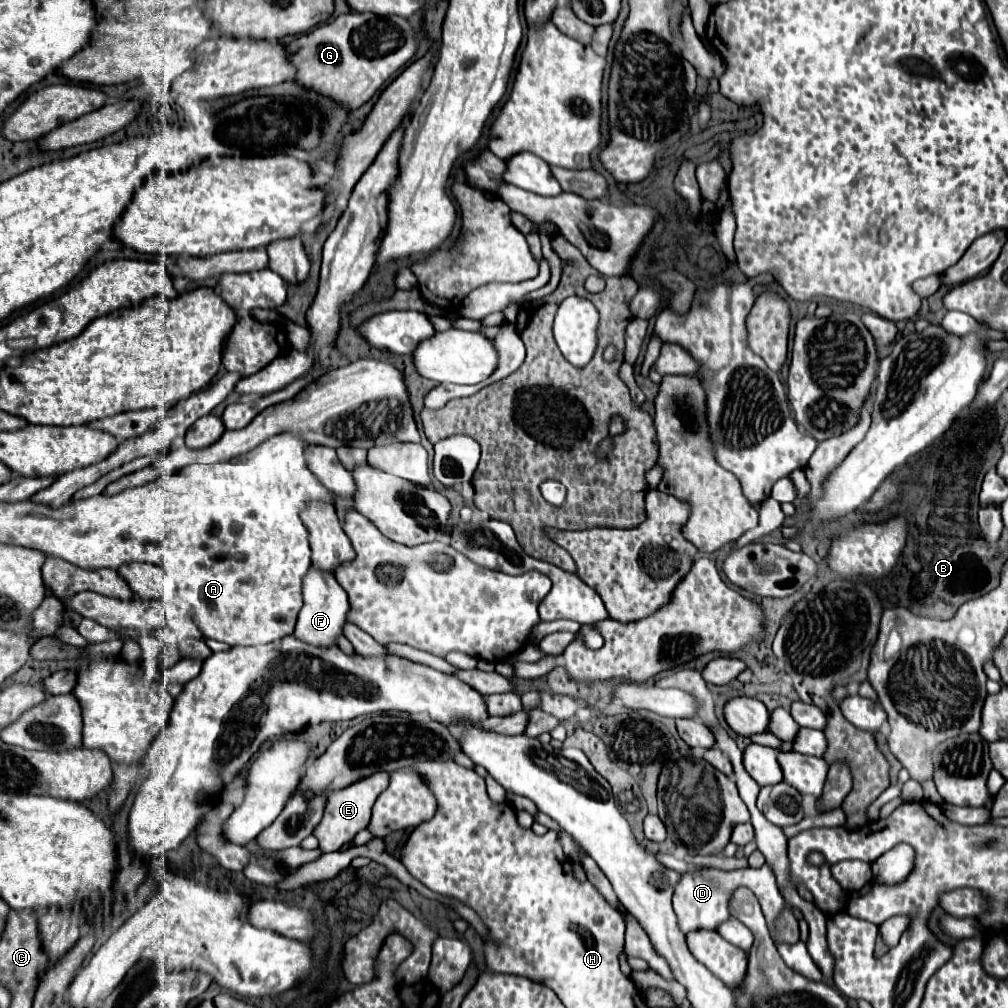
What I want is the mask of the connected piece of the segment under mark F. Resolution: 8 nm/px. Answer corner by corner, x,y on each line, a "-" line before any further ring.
310,568
304,576
304,606
298,616
298,624
294,630
294,636
306,644
312,644
316,648
332,648
338,644
338,638
342,636
344,624
348,622
346,614
350,610
348,594
342,590
342,586
336,582
336,578
328,572
320,572

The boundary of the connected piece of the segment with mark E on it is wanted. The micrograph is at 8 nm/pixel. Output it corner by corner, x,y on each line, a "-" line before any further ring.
378,772
372,774
364,780
358,780
356,784
344,788
344,790
336,790
328,794
328,806
324,812
322,822
318,824
318,828
314,830
314,836
320,840
320,850
322,852
334,852
340,850
342,844
350,842
354,838
356,832
364,830
370,824
370,812
372,806
376,802
376,798
380,796
380,792
388,786
388,774
386,772

